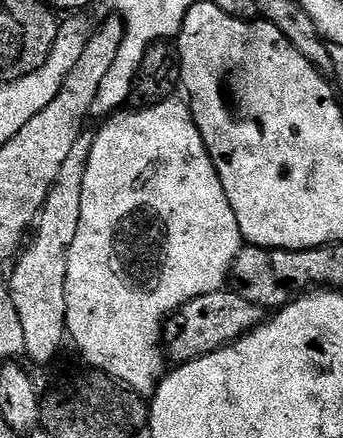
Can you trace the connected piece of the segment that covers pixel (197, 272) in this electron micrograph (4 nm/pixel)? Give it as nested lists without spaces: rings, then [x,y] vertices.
[[[170,99],[157,105],[137,107],[134,113],[117,111],[108,118],[109,121],[101,130],[96,130],[91,155],[87,159],[87,175],[83,175],[83,211],[79,215],[79,232],[75,234],[75,243],[71,243],[71,251],[67,259],[67,319],[65,327],[71,341],[81,348],[85,356],[86,366],[98,373],[121,381],[128,389],[136,393],[149,395],[160,385],[167,372],[167,353],[163,345],[165,322],[171,314],[182,309],[193,299],[199,299],[208,293],[219,293],[226,288],[233,272],[233,264],[243,248],[243,238],[239,231],[239,223],[235,219],[235,211],[227,199],[227,191],[223,191],[223,183],[215,171],[215,163],[203,143],[203,135],[199,135],[199,127],[195,123],[193,113],[184,100]]]

